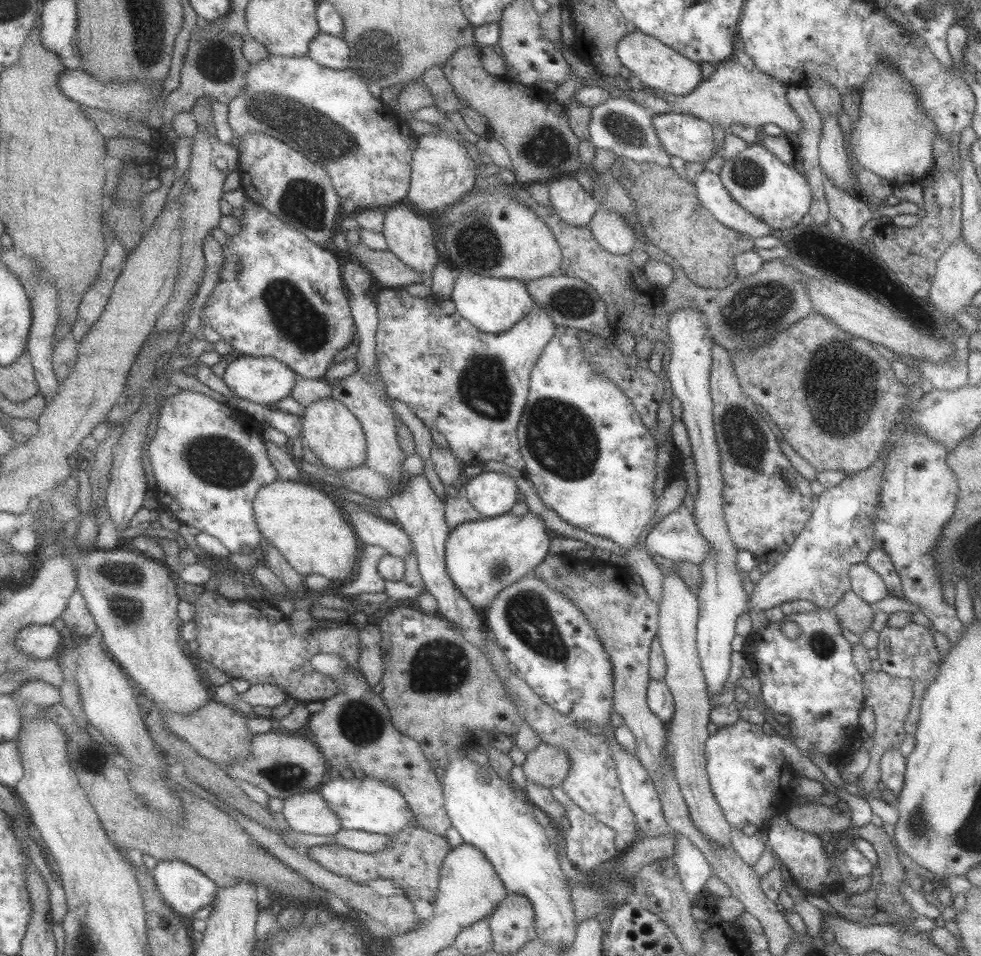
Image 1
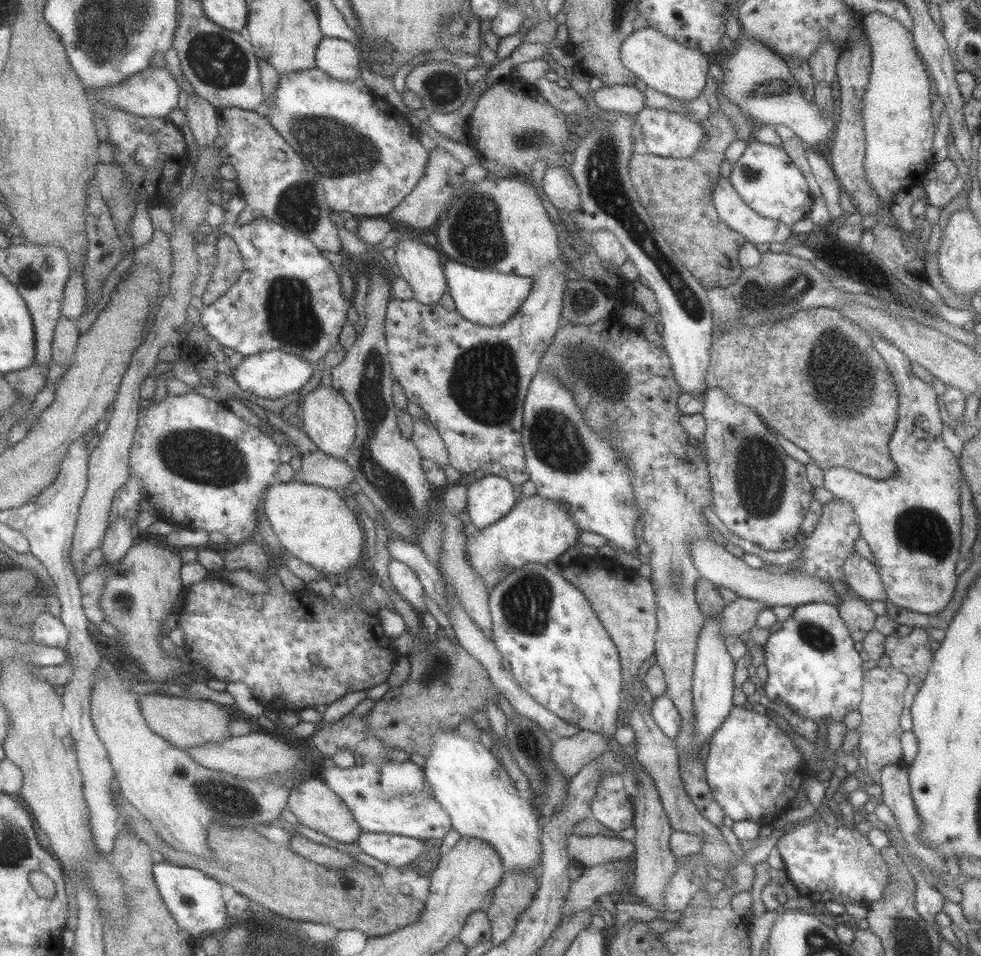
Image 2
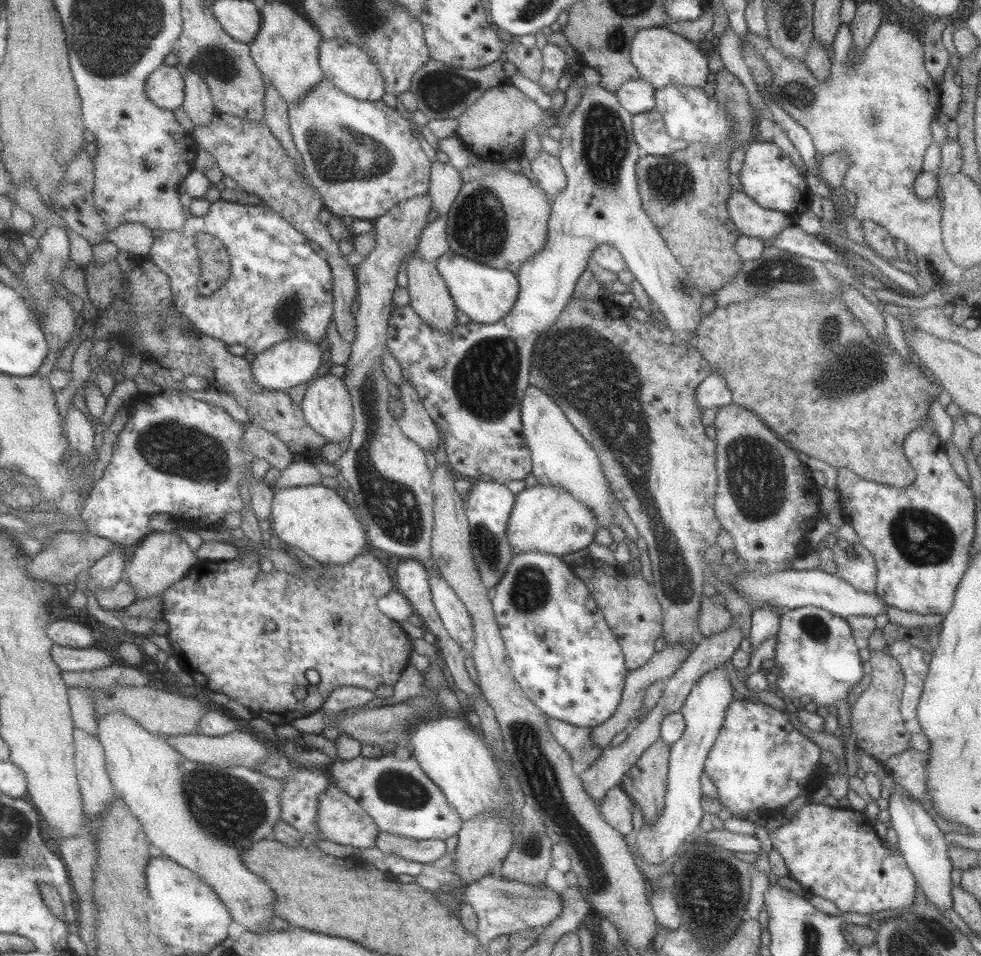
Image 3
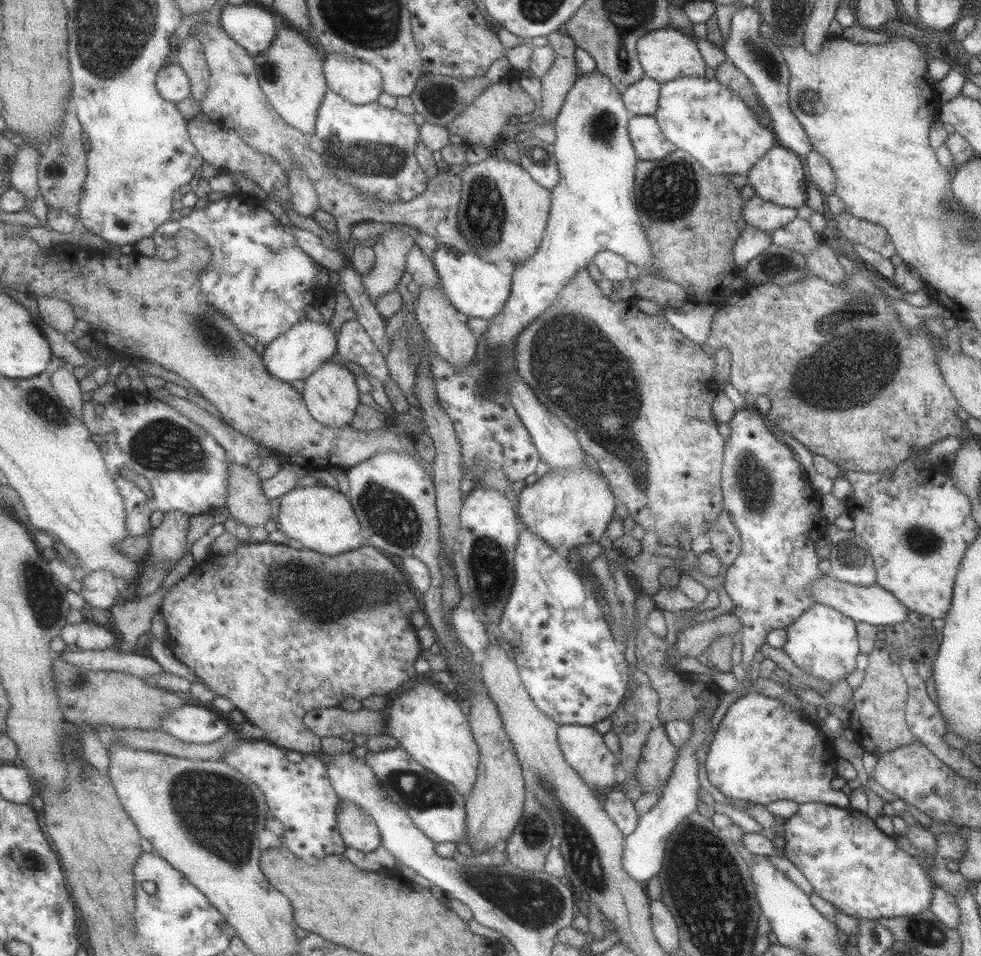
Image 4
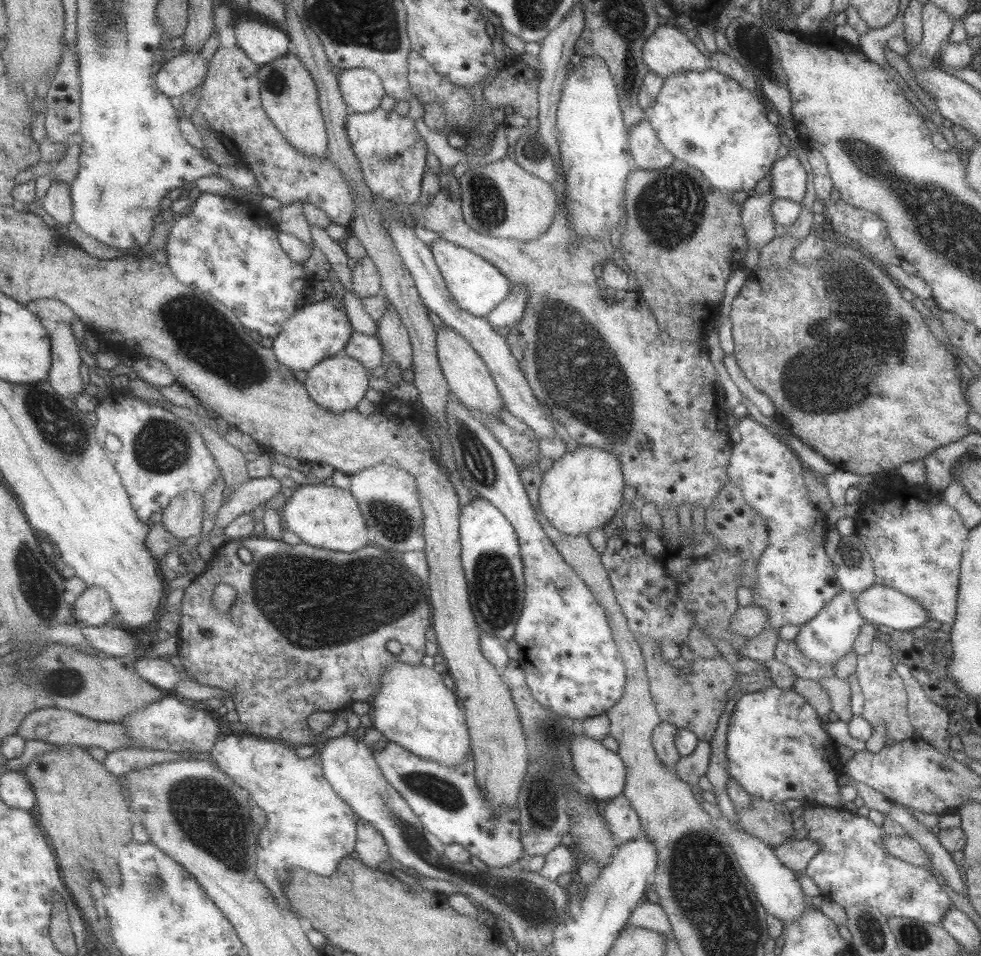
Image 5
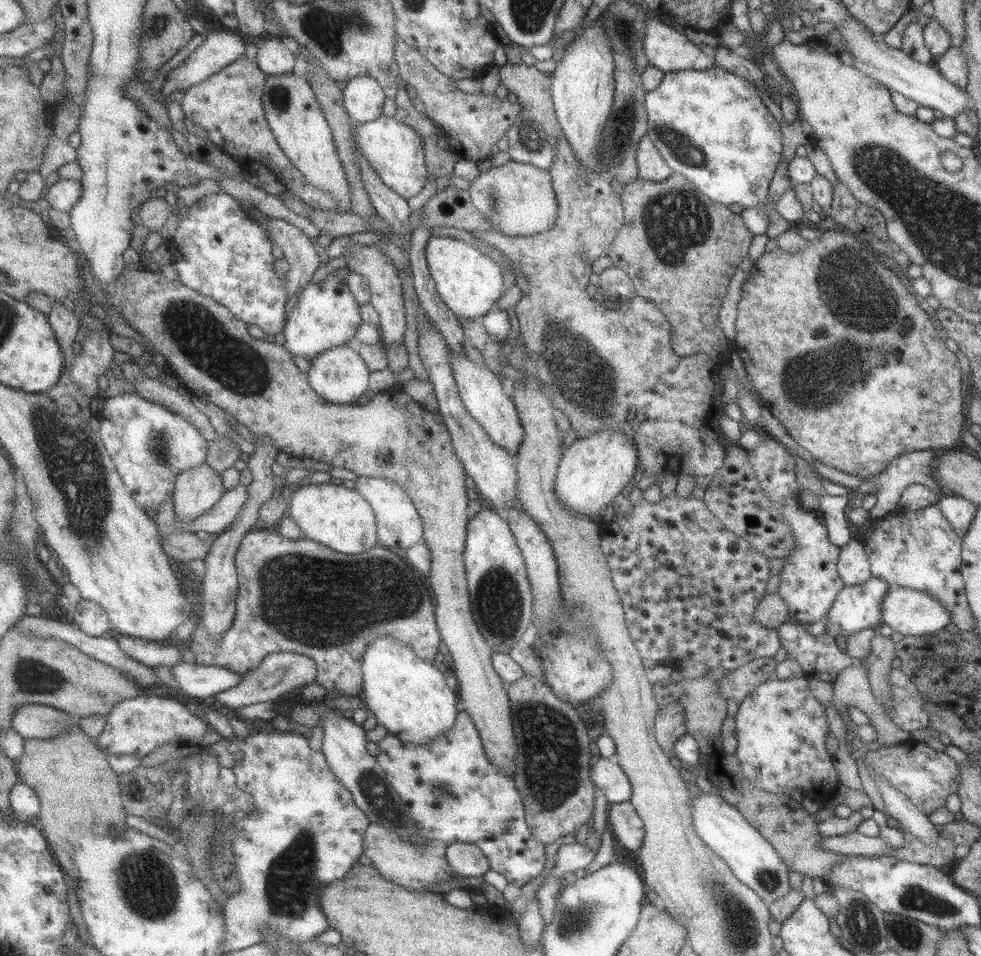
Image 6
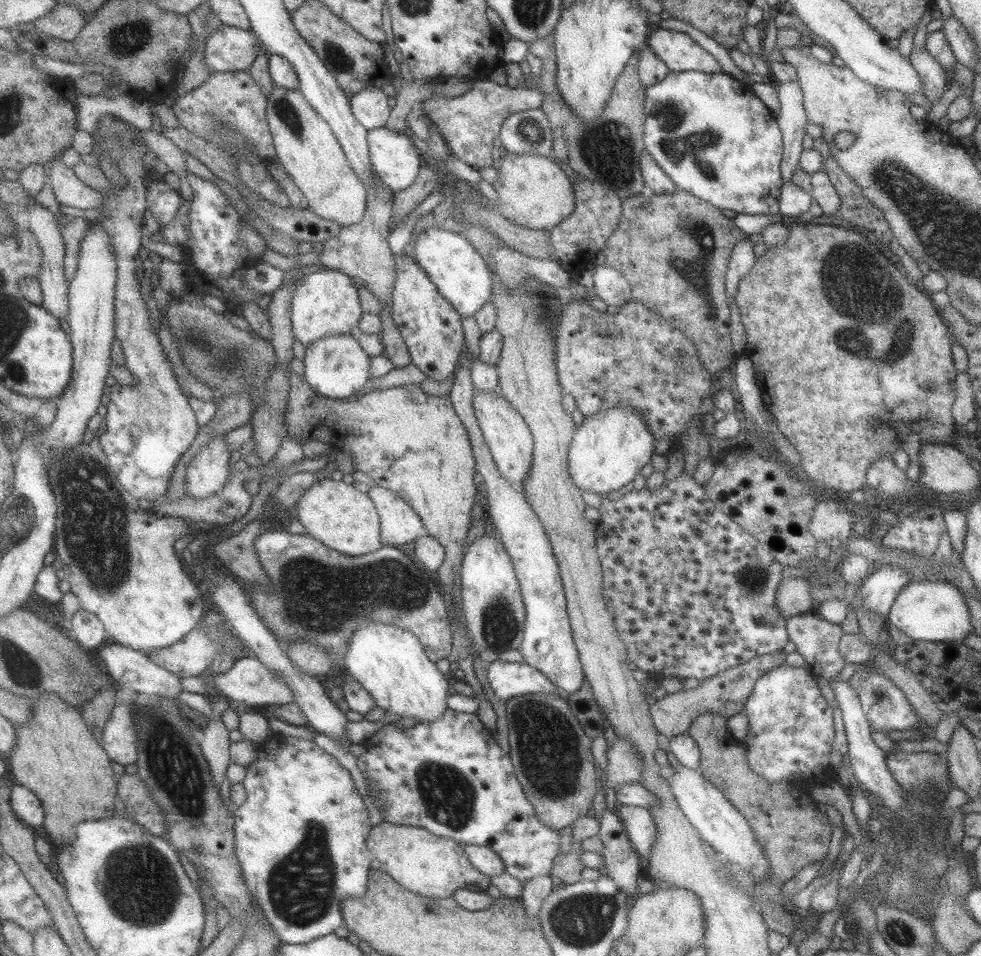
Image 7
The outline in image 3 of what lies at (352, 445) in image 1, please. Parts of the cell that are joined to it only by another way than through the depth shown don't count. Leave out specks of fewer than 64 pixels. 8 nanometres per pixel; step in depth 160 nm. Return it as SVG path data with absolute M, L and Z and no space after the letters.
M329 372L321 377L314 377L312 383L307 384L303 391L303 398L299 404L305 422L328 442L341 442L350 437L353 424L352 404L343 381L330 375Z

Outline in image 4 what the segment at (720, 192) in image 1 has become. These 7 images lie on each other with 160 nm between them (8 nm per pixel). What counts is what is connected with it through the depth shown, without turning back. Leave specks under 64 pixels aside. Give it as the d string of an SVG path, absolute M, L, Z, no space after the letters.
M757 196L749 198L741 205L743 220L753 228L772 231L785 226L796 217L796 208L765 202Z

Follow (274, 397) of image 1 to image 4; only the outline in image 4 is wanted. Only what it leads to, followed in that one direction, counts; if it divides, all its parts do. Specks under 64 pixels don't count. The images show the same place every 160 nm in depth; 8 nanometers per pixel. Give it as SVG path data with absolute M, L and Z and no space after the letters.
M305 319L289 330L276 336L268 345L264 345L261 354L262 363L267 372L281 382L293 382L293 380L305 380L316 368L329 361L336 352L337 334L329 327L329 322L318 324Z

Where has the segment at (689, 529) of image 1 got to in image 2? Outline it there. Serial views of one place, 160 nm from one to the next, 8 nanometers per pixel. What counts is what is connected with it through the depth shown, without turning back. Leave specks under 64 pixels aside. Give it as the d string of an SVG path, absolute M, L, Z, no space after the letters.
M711 538L707 540L695 540L689 546L689 557L693 567L699 573L699 577L710 580L717 587L729 589L738 598L747 600L755 600L761 604L767 604L767 607L788 606L797 607L803 604L831 604L831 606L839 606L841 599L833 593L833 589L823 583L818 578L811 575L801 575L797 572L786 572L785 574L770 574L766 570L750 568L740 558L735 558L725 550L724 547L718 546Z

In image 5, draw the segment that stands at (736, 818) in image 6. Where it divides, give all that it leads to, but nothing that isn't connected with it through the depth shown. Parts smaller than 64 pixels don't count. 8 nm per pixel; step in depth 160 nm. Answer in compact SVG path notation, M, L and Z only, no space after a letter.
M719 815L720 817L713 818L712 822L726 836L737 859L740 871L751 883L752 889L766 913L780 920L784 927L797 920L808 910L808 906L805 906L803 901L803 893L797 879L795 879L795 872L776 859L770 845L761 842L754 836L749 836L740 828L739 824L734 826L724 816Z

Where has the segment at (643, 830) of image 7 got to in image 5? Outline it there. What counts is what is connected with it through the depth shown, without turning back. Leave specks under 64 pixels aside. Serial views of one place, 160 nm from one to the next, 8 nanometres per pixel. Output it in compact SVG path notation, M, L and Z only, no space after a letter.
M622 794L609 799L603 816L613 833L616 846L633 840L643 832L639 817Z

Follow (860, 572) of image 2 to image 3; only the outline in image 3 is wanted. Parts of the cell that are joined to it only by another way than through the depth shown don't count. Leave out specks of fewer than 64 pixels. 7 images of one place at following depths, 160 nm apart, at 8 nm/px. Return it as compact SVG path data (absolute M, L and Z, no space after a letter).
M837 540L830 550L837 568L835 575L859 592L874 593L876 567L867 549L859 542L849 543Z

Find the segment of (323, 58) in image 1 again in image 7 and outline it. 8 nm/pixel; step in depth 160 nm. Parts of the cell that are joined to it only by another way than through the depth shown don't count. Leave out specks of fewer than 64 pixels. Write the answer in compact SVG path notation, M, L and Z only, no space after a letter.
M363 88L349 96L350 112L367 130L384 126L391 110L387 97L381 89Z

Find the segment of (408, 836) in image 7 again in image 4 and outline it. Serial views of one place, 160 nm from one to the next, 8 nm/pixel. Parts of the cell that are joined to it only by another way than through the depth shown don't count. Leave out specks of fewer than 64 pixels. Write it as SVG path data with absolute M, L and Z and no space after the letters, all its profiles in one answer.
M339 798L338 801L335 826L343 844L361 852L375 850L380 845L380 836L372 816L349 800Z

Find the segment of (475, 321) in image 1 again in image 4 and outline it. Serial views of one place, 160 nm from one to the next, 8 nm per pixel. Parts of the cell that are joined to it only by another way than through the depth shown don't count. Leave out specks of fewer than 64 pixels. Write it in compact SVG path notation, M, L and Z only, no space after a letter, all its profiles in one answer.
M439 244L432 252L431 261L446 300L467 317L472 316L489 321L503 308L510 295L511 274L509 270L500 264L489 264L481 260L474 252L464 253L455 247Z

